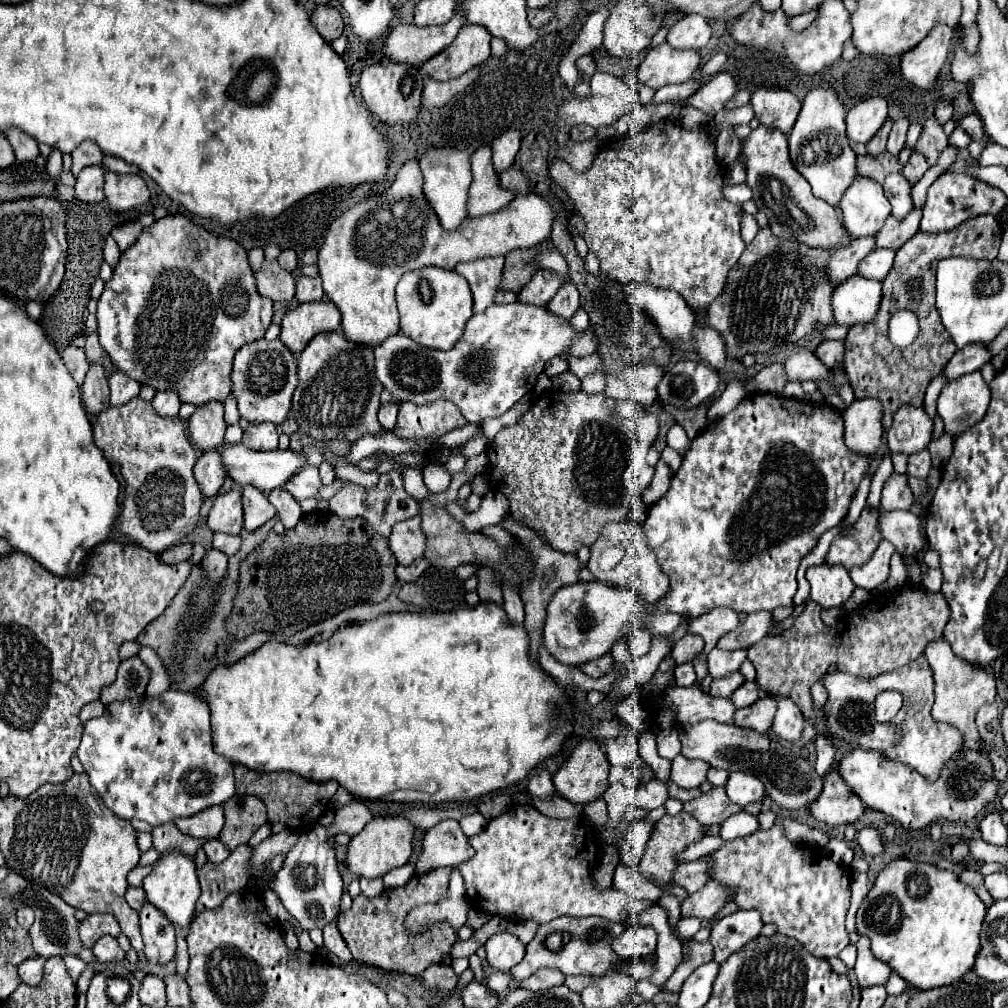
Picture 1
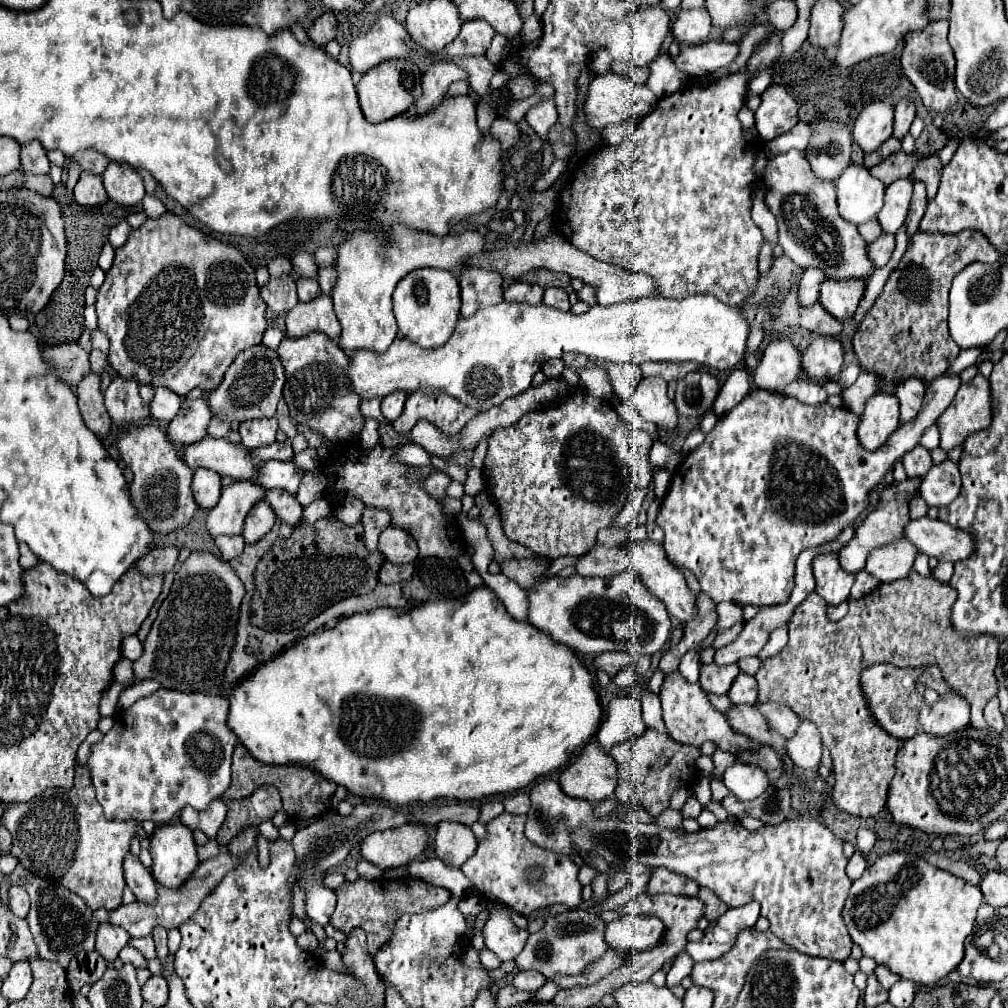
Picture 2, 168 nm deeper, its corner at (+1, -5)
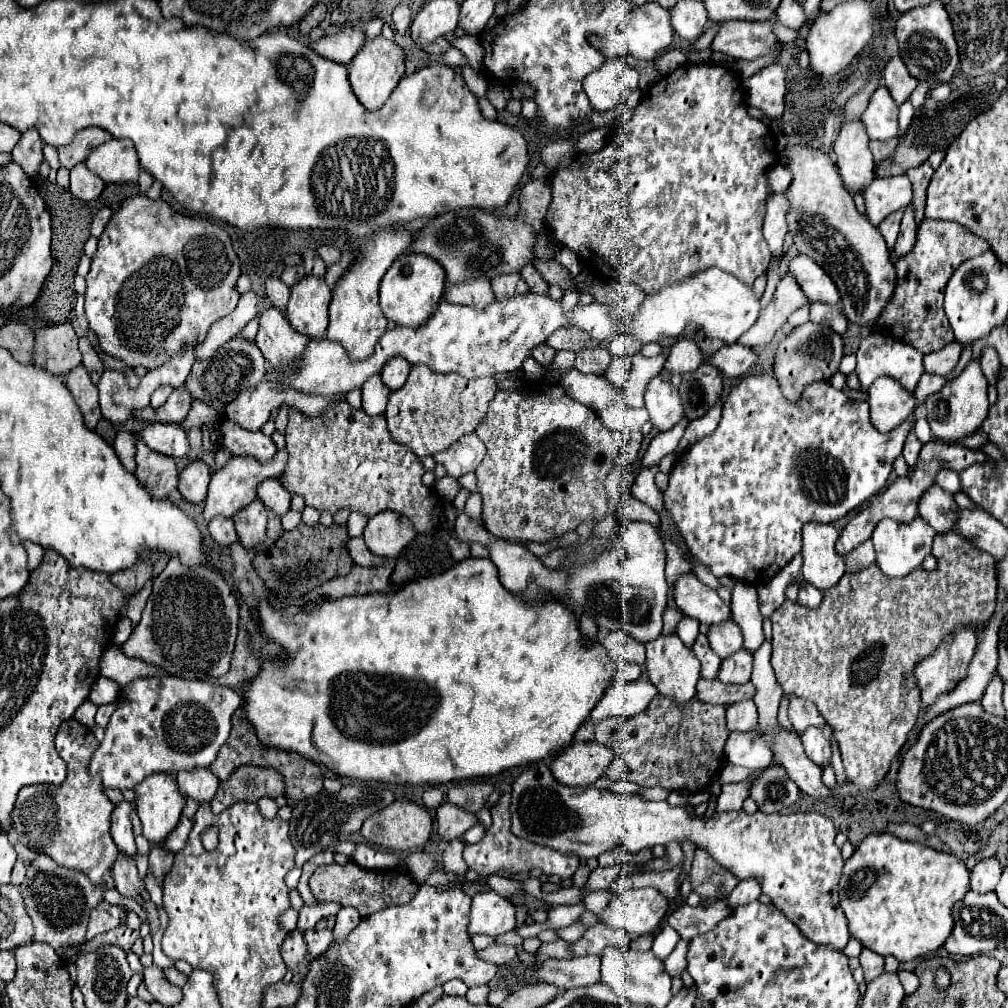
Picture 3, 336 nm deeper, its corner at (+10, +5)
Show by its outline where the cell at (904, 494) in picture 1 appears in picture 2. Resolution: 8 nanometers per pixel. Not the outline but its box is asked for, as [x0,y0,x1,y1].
[908,495,928,519]

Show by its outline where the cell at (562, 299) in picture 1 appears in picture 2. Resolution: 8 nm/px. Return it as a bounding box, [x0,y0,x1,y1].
[544,287,570,311]

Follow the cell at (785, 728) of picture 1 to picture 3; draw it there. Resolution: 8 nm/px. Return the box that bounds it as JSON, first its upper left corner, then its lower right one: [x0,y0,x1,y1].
[801,727,831,767]

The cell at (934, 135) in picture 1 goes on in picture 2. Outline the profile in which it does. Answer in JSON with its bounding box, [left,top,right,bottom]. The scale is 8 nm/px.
[912,153,942,199]

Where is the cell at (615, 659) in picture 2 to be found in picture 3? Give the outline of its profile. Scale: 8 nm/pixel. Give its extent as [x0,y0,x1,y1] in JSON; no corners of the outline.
[601,631,645,665]

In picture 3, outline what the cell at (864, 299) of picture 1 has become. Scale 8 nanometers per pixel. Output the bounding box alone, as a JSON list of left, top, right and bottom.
[787,255,839,303]

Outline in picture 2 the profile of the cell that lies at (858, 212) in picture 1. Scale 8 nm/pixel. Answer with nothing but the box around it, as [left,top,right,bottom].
[836,165,884,225]

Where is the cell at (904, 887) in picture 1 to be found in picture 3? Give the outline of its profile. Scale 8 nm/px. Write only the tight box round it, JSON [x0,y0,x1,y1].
[839,833,969,963]

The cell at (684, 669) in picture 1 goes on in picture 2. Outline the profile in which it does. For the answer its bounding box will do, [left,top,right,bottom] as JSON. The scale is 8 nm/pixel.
[678,649,700,683]

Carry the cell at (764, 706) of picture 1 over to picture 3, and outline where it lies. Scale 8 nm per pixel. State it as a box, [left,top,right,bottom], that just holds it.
[789,697,829,733]

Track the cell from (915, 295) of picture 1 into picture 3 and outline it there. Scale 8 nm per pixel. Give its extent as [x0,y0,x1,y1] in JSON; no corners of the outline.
[877,219,989,353]

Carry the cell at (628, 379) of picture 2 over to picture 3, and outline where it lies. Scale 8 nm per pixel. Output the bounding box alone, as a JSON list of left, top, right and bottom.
[627,355,665,405]

